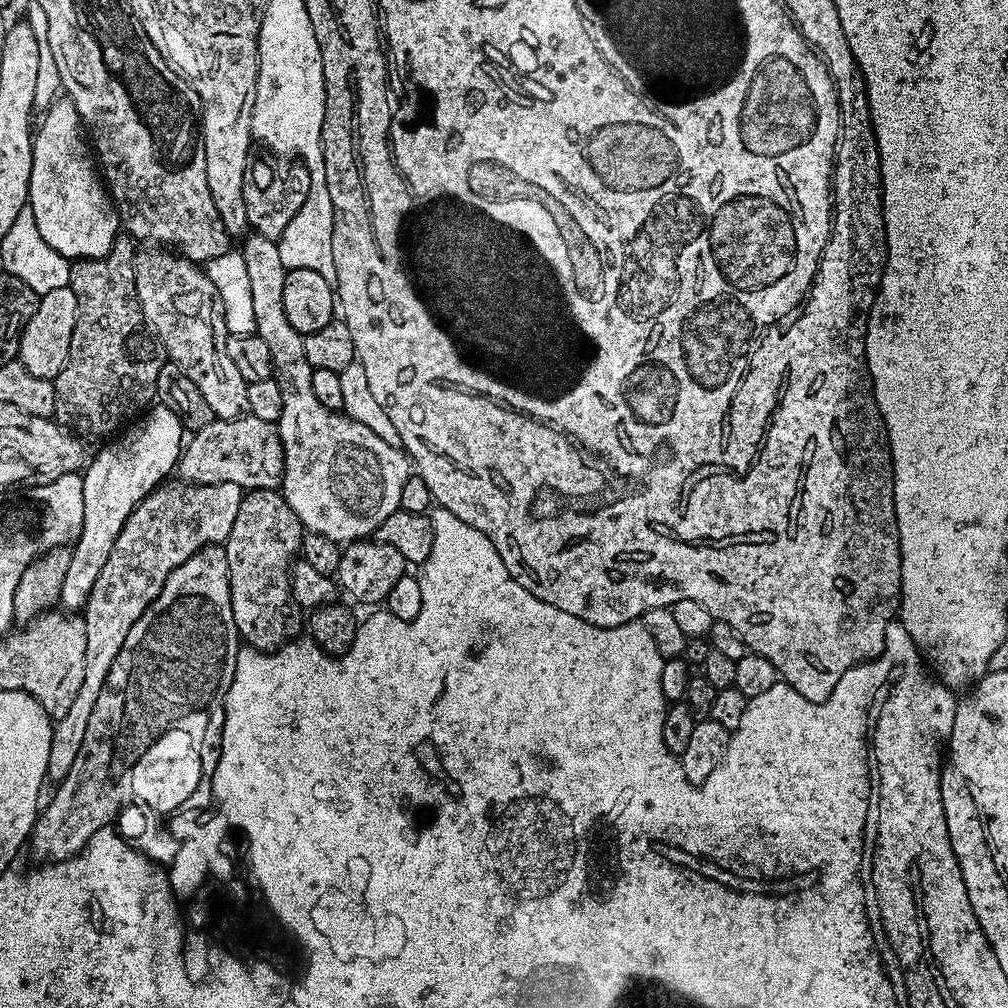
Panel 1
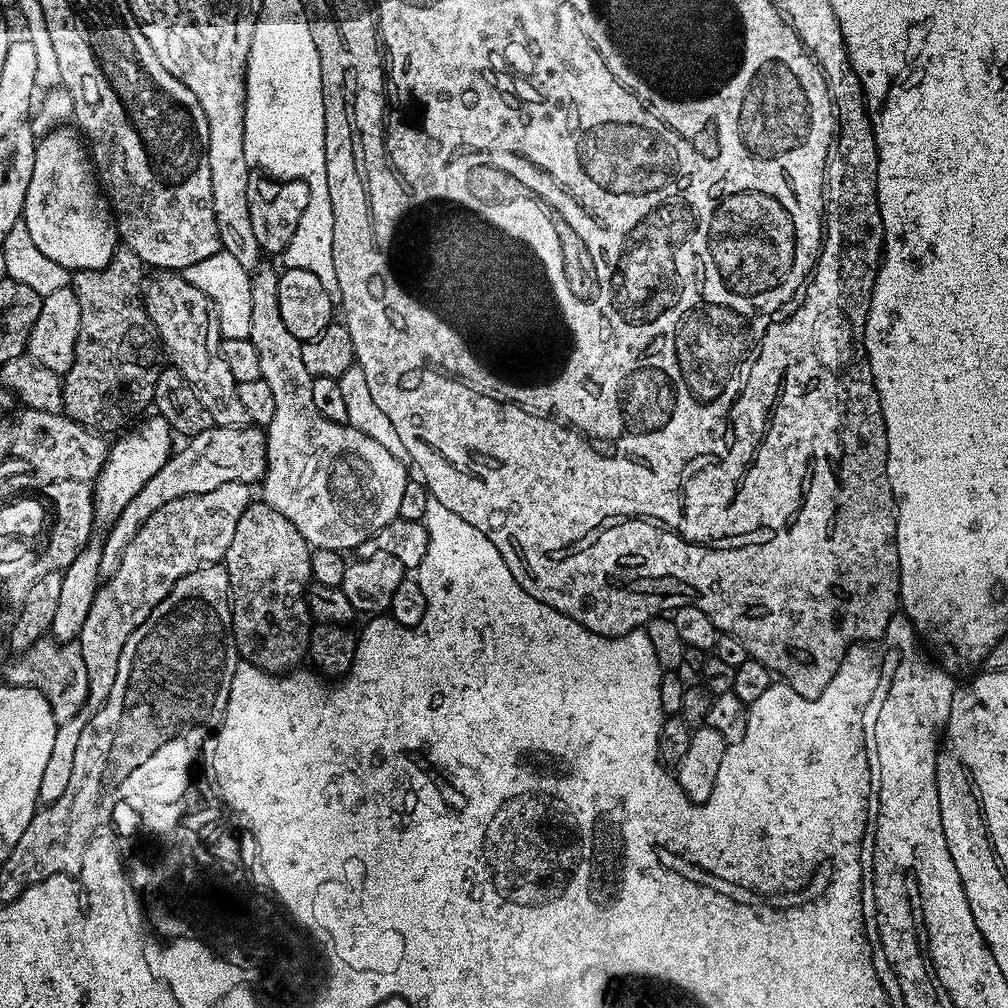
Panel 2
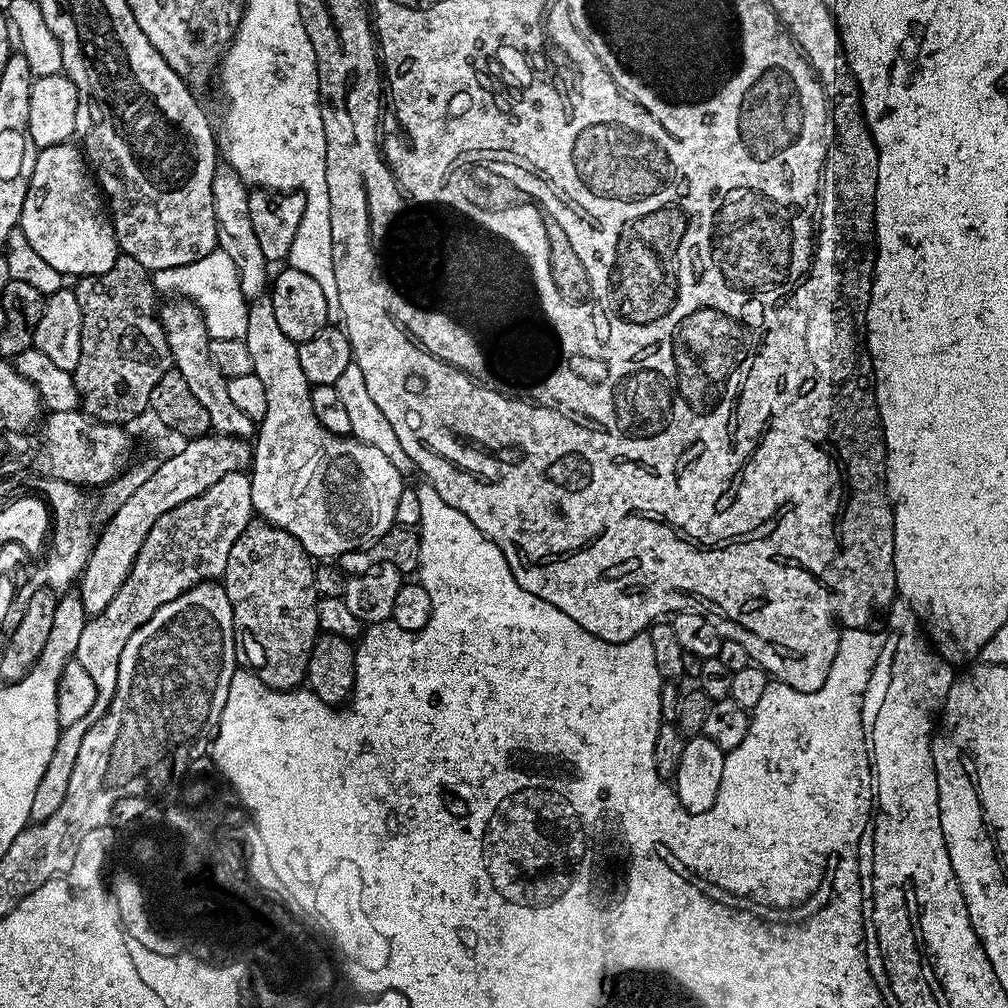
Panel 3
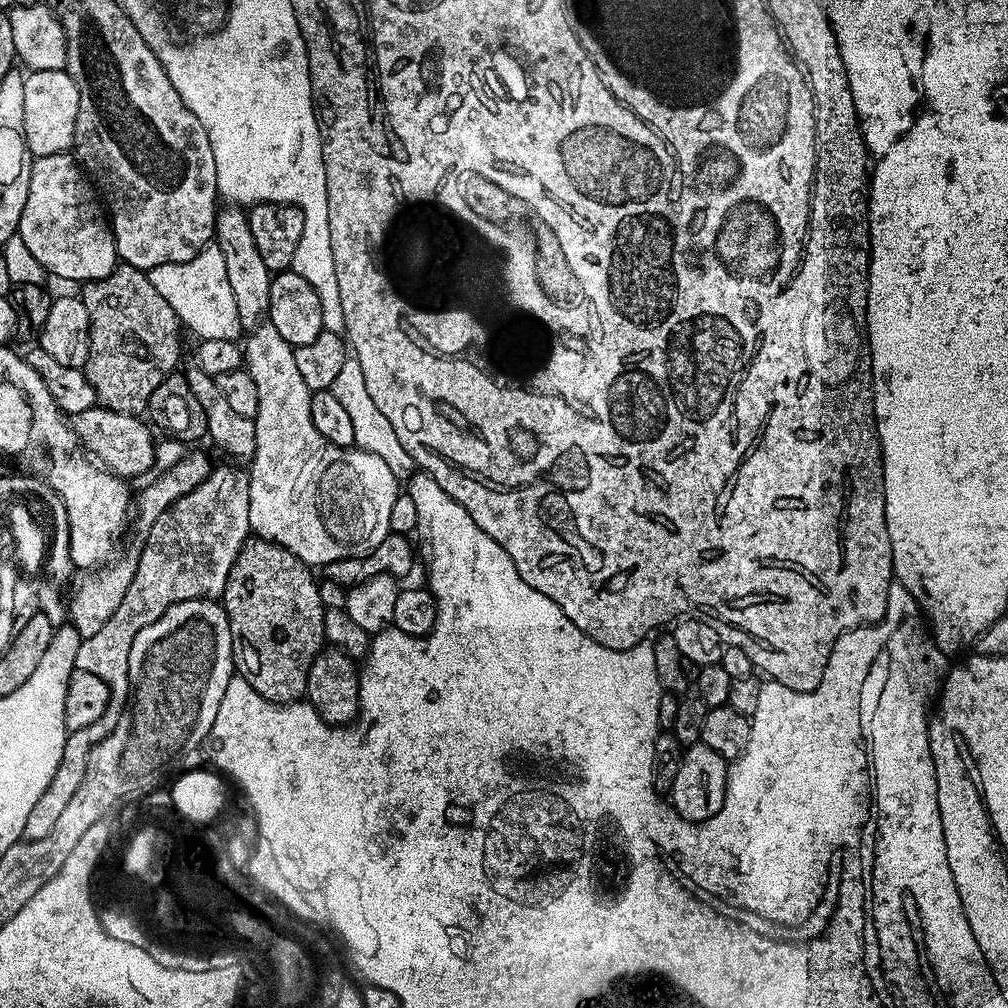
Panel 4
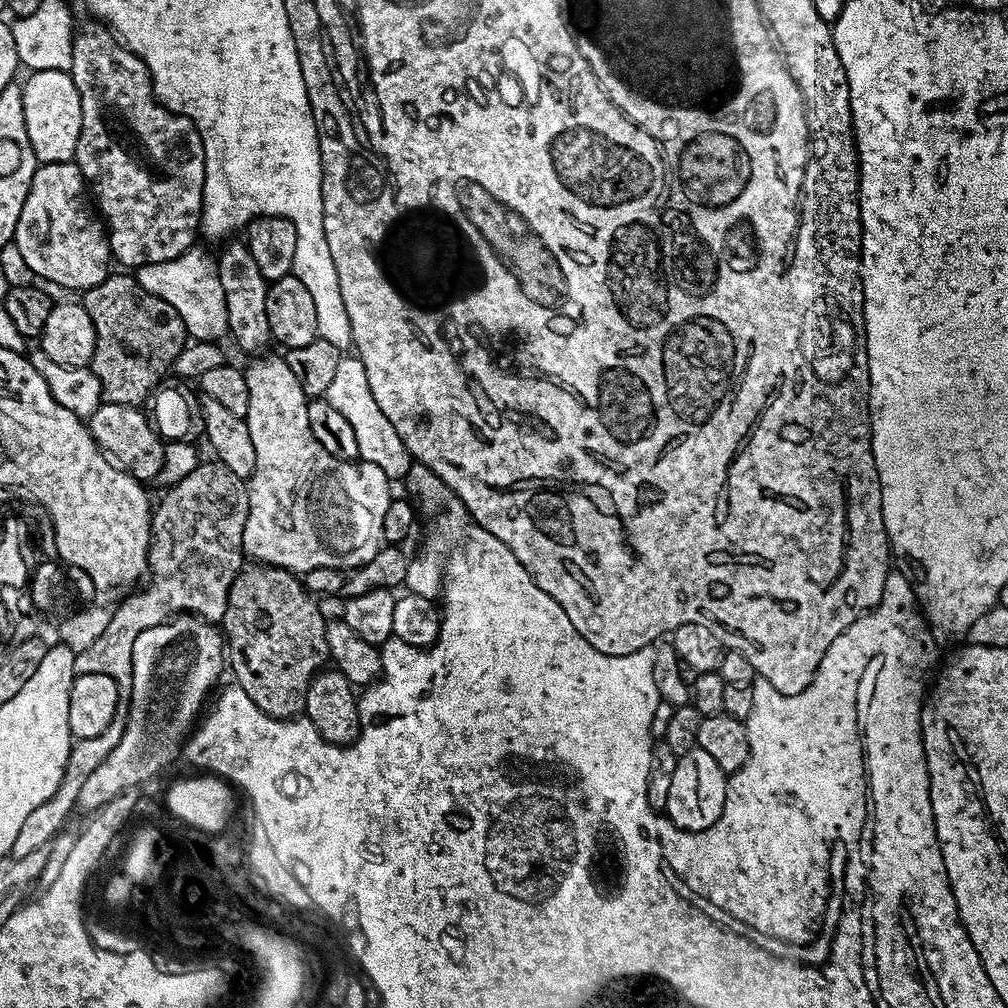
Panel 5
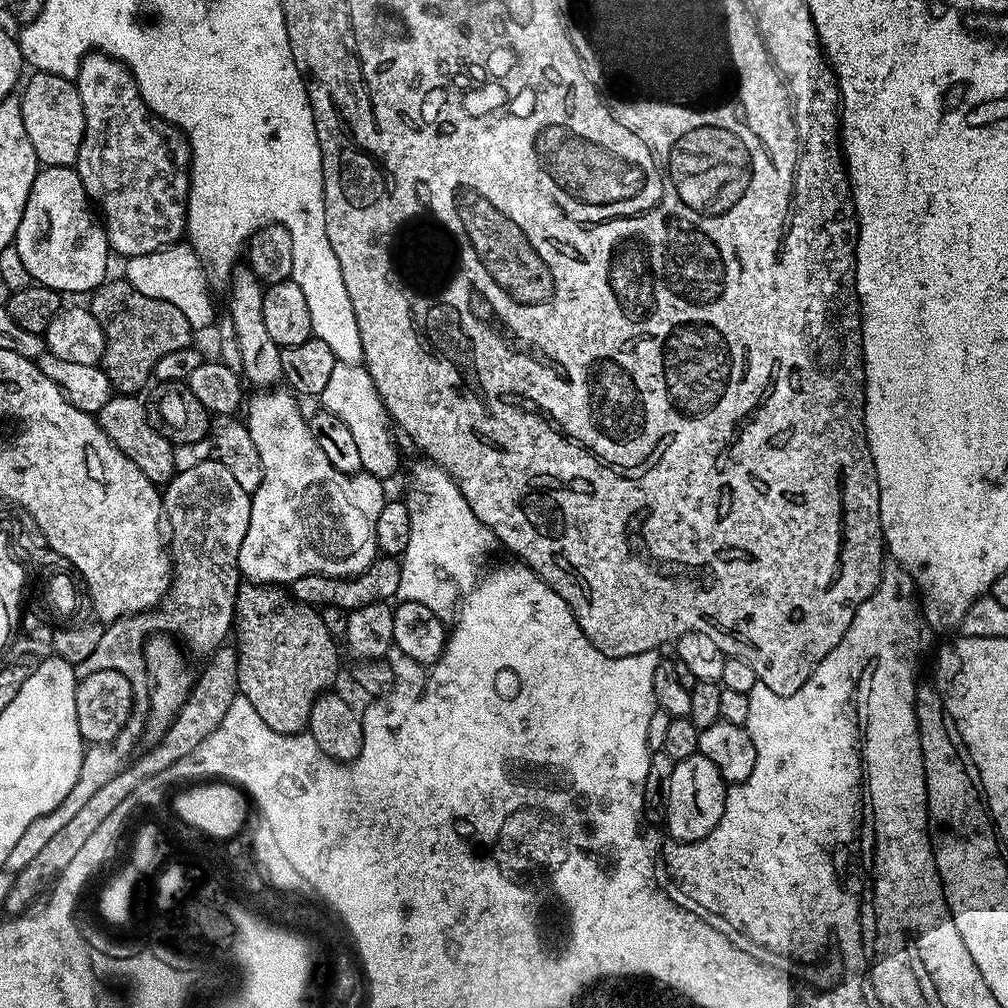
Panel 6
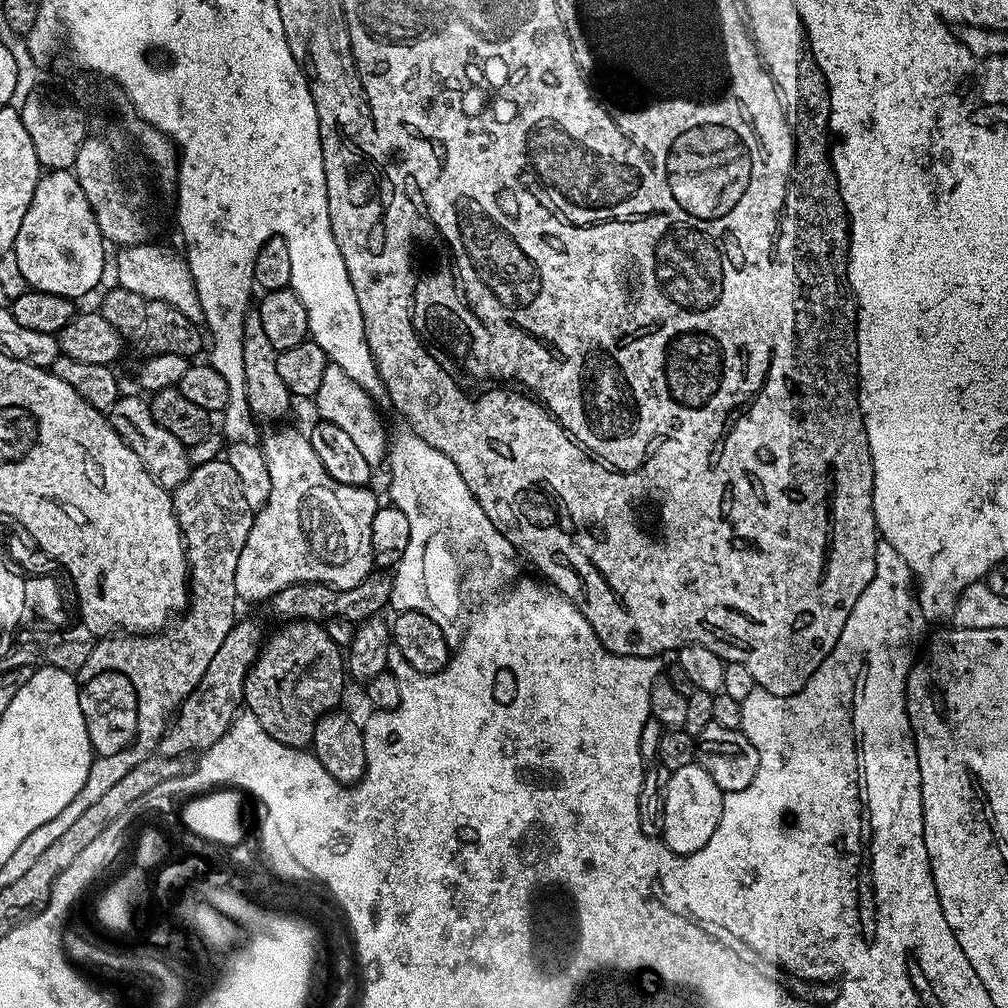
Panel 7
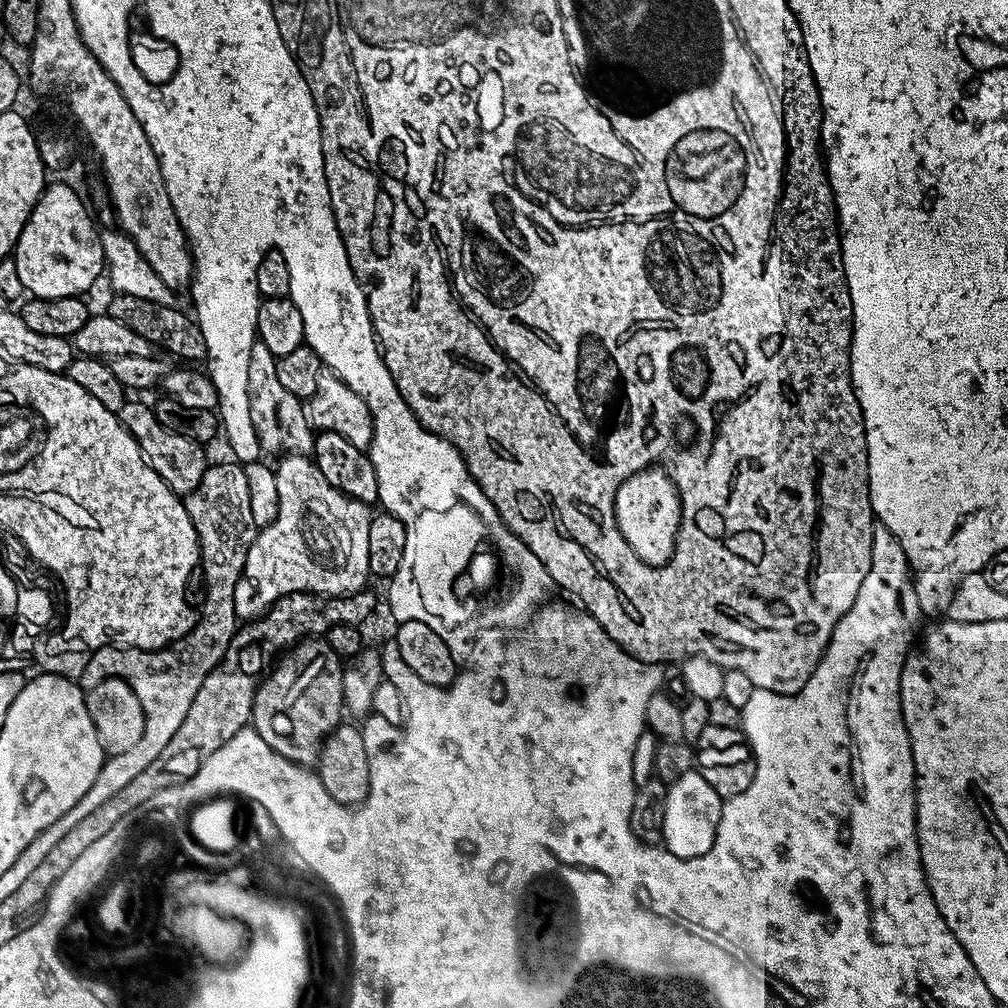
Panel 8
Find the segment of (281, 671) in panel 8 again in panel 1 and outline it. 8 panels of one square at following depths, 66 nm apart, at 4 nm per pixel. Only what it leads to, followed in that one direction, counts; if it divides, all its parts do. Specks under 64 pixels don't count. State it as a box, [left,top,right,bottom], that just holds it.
[222,488,305,652]

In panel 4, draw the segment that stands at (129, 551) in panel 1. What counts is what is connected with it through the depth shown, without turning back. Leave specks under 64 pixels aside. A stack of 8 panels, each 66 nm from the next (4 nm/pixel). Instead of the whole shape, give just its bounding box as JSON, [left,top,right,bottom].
[23,467,250,840]

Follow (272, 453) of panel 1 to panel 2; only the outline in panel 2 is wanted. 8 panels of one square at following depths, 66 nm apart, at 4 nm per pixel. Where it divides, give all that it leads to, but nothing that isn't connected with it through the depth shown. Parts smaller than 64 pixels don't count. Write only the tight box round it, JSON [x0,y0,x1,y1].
[100,426,268,574]

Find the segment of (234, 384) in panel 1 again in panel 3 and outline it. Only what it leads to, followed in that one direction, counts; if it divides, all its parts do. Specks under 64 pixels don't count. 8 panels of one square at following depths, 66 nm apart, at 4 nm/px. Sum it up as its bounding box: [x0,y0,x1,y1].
[158,302,254,437]

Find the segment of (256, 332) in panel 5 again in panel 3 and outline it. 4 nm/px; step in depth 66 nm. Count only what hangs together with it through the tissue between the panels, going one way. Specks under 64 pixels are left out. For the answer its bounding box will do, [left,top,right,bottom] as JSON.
[214,166,270,302]

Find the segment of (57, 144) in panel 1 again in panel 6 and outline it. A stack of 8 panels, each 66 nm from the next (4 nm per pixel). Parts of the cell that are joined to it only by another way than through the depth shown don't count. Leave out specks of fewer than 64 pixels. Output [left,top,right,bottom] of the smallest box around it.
[14,167,109,294]

